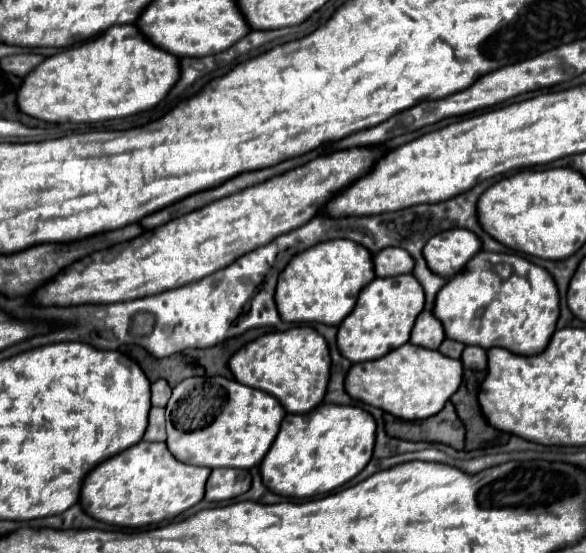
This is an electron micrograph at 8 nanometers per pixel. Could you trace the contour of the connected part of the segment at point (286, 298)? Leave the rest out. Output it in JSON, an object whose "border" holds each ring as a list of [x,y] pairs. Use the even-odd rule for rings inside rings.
{"border":[[[352,240],[320,242],[292,258],[282,270],[276,286],[276,308],[284,322],[294,324],[326,324],[340,326],[340,322],[352,312],[360,290],[374,280],[372,254]]]}

